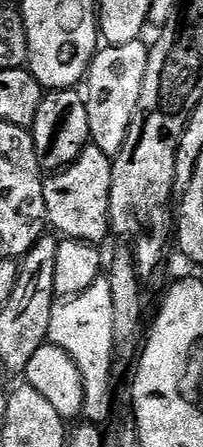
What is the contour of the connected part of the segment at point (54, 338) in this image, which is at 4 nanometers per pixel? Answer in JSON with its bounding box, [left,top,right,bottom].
[48,275,114,423]

